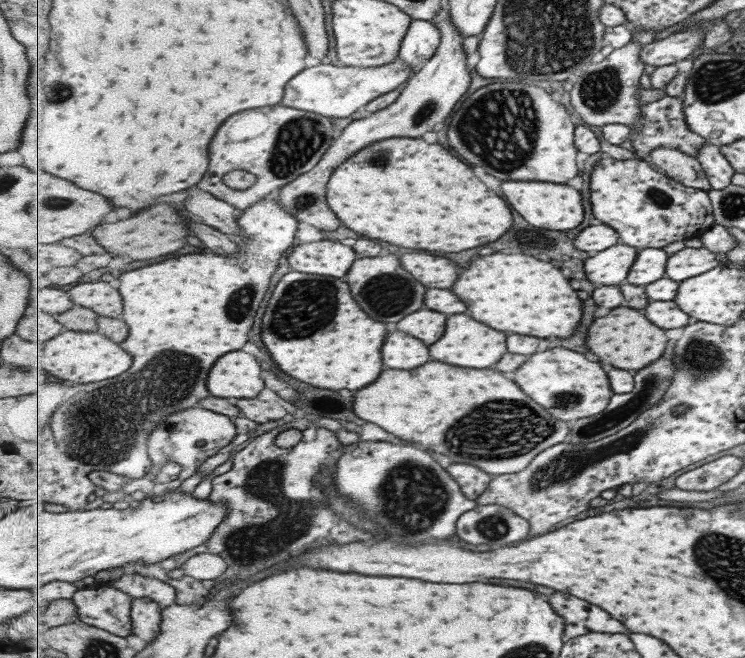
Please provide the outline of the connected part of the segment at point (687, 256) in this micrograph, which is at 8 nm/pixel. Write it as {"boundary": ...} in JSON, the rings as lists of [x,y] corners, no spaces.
{"boundary":[[[703,246],[700,248],[684,247],[672,254],[667,260],[666,276],[682,283],[684,280],[699,276],[722,264],[717,253]]]}

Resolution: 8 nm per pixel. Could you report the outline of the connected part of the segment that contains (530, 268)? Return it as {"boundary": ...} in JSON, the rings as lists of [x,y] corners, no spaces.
{"boundary":[[[493,254],[473,262],[453,288],[469,306],[469,312],[491,328],[539,338],[571,338],[581,326],[583,300],[569,278],[551,262],[525,254]]]}

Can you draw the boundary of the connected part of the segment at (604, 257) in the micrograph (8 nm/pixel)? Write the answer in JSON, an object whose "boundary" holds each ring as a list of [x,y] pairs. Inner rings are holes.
{"boundary":[[[619,242],[586,260],[587,277],[597,286],[620,285],[626,282],[637,256],[639,256],[637,247]]]}

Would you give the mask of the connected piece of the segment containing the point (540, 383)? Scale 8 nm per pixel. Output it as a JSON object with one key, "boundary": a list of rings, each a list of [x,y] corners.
{"boundary":[[[553,348],[533,354],[531,360],[515,372],[515,380],[519,380],[519,386],[535,402],[545,406],[555,418],[568,423],[605,411],[614,395],[603,366],[599,362],[591,362],[579,352],[571,352],[569,348]]]}

